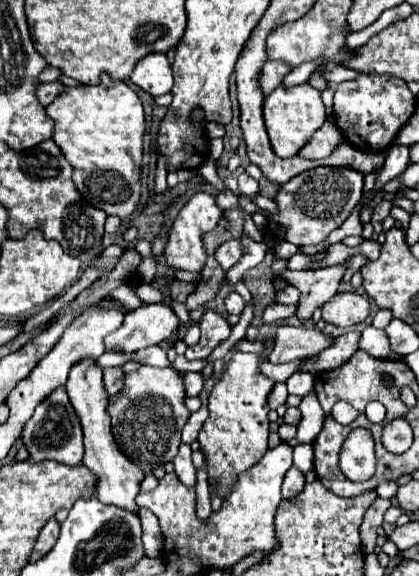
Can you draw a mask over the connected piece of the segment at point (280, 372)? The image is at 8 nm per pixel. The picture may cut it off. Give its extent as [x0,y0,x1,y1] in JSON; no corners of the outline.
[260,360,297,383]

